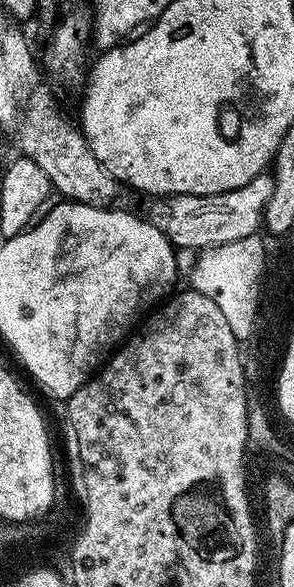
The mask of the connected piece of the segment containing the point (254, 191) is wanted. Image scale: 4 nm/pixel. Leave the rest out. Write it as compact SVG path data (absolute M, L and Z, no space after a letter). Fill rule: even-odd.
M264 172L256 175L256 179L244 183L244 187L236 187L223 193L209 193L206 197L171 193L155 200L158 202L151 207L150 213L154 216L153 224L170 240L175 250L215 249L221 245L236 243L236 239L255 236L263 228L266 204L272 195L273 186L273 176Z

